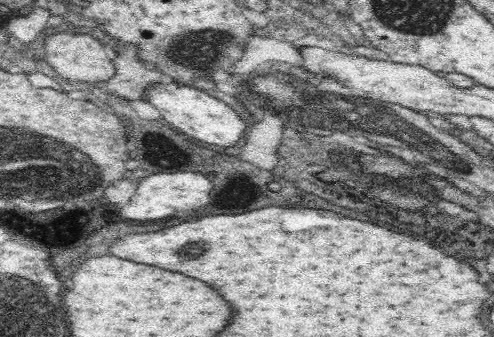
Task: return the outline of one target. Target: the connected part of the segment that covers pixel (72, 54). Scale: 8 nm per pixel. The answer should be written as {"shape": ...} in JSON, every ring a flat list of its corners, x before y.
{"shape":[[58,31,44,37,40,47,44,47,46,63,50,69,58,75,59,80,66,83,64,79,70,79,70,87,78,87,78,81,94,87,97,81,109,81,116,73,114,64,110,63,110,58,104,53,104,45,88,34]]}

